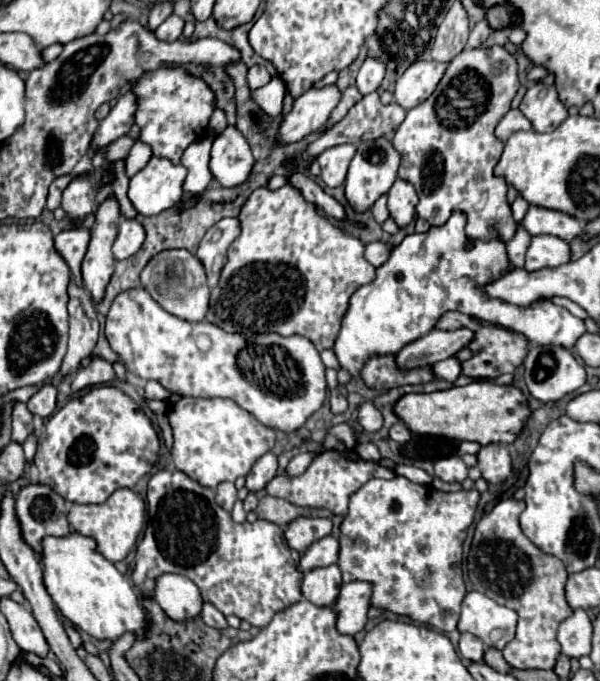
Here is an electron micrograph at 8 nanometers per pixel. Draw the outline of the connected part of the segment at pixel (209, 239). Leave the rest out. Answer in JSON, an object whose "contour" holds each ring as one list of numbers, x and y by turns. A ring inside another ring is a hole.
{"contour":[[222,219,216,225,212,225,204,239,198,245,196,257,202,261,206,275,208,275,208,285,216,287,220,279,220,271,226,265,226,251,230,243,238,237,240,233,240,221,238,219]]}

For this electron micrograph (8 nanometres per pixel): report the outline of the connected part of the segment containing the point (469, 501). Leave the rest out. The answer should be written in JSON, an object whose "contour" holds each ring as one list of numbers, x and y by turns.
{"contour":[[396,477,392,481,372,479,362,485,350,497,350,511,340,525,340,561,344,583,350,581,370,581,374,585,372,607,388,609,396,615,410,617,418,623,426,623,442,633,456,629,460,617,460,605,466,595,464,573,462,573,462,543,466,539,468,527,474,521,474,511,480,493,458,491,444,493,434,487,418,485,406,477]]}

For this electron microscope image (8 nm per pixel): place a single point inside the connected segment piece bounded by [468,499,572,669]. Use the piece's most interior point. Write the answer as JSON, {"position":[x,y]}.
{"position":[503,563]}

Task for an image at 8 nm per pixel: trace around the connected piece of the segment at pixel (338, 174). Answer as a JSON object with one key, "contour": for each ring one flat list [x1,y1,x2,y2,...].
{"contour":[[346,143,346,145,336,145,336,147,326,149,316,159,320,163,320,167,322,167,320,177,328,187,338,187,338,185,344,183,346,171,348,171,348,165,350,165,354,153,356,153,356,147]]}

